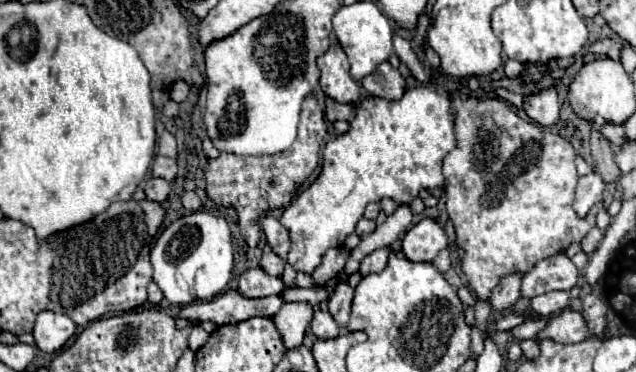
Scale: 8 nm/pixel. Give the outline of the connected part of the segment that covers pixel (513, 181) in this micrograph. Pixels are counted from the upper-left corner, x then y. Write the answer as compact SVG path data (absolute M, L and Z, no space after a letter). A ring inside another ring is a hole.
M453 96L455 134L457 146L443 160L447 214L457 232L457 246L465 250L461 270L465 272L479 302L475 304L475 324L487 336L489 328L489 294L501 280L501 276L517 270L525 274L535 262L563 252L573 242L581 242L583 236L595 226L597 206L591 208L587 218L575 218L573 198L577 186L575 150L559 134L545 130L537 124L525 122L505 100L477 100L469 96ZM477 152L485 152L485 158L477 158Z

